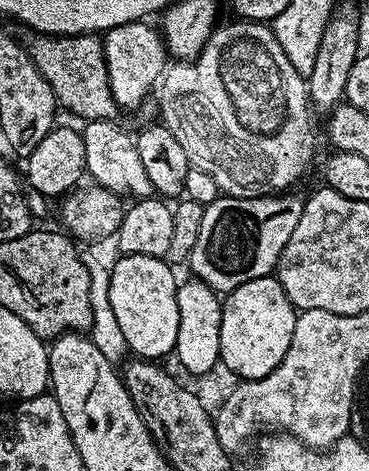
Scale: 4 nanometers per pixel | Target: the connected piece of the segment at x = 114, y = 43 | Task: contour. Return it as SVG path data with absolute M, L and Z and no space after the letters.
M146 21L123 23L112 27L101 38L113 100L123 110L137 107L151 88L156 87L167 66L164 37L154 25L151 27L148 24Z

